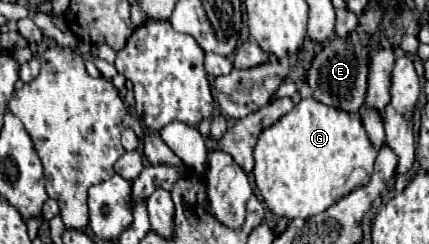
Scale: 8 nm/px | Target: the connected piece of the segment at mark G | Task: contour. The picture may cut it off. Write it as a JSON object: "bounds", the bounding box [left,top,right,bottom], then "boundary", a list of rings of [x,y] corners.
{"bounds":[255,99,375,219],"boundary":[[[301,99],[277,123],[263,129],[255,145],[255,187],[267,209],[285,219],[307,219],[327,211],[341,197],[371,179],[375,147],[367,139],[361,119],[335,111],[315,99]]]}

